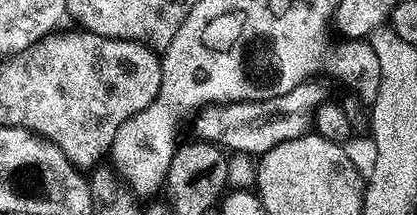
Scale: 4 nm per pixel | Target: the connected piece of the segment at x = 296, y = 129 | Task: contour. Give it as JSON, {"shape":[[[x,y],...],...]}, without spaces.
{"shape":[[[317,80],[303,81],[291,88],[291,92],[275,96],[271,100],[202,106],[192,115],[192,137],[203,142],[213,142],[229,152],[250,156],[263,155],[287,140],[302,138],[310,133],[313,116],[327,98],[327,94],[321,91],[320,84],[313,81]]]}

